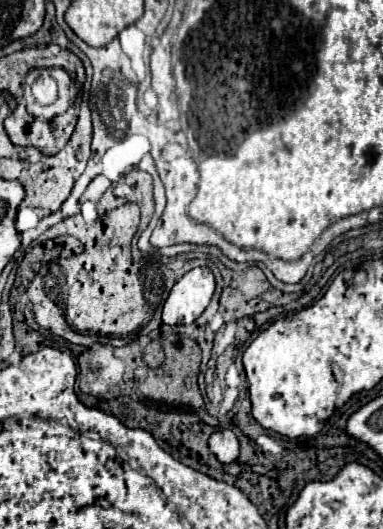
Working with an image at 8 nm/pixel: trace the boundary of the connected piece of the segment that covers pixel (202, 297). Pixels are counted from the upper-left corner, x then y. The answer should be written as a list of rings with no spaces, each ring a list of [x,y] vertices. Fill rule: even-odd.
[[[208,266],[186,272],[170,290],[164,302],[162,320],[170,326],[192,324],[210,304],[214,294],[214,274]]]

